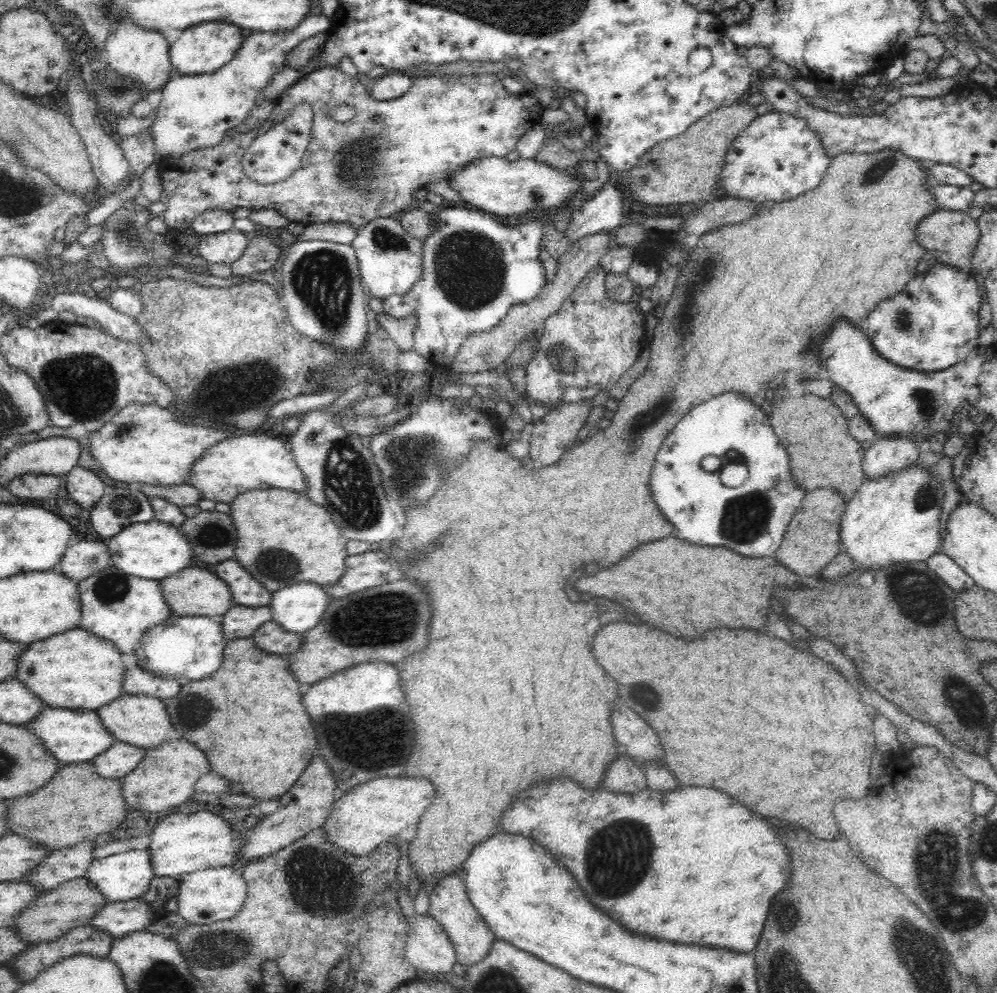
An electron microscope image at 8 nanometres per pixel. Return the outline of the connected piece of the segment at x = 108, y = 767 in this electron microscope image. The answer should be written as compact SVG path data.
M116 743L108 752L102 752L96 756L94 770L102 778L122 778L128 772L132 772L144 758L146 750L136 745L126 743Z

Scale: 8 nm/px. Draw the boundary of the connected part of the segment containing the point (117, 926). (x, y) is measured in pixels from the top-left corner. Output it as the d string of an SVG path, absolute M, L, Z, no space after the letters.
M143 900L106 903L95 912L89 925L118 939L131 932L146 931L153 915Z

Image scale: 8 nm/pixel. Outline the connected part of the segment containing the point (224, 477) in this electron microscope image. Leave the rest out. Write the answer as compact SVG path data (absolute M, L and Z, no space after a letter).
M250 434L214 443L191 466L187 484L193 486L201 498L226 503L231 503L239 494L256 489L260 484L300 493L306 492L307 488L303 472L300 472L288 444L264 434Z

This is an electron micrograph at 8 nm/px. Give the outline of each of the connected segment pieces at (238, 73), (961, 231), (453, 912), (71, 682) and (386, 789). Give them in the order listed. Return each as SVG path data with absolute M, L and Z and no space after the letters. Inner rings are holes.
M310 12L288 32L255 32L243 38L236 55L223 68L210 75L178 75L165 84L162 99L152 126L154 160L175 159L180 155L202 147L220 144L226 131L248 118L255 106L256 94L264 92L272 76L286 68L286 56L302 41L319 32L326 33L331 27L331 18L322 12Z
M940 208L934 210L924 220L918 222L918 226L914 230L914 239L924 247L924 250L934 262L965 269L975 274L972 254L974 254L978 240L980 240L980 229L976 219L970 217L968 212Z
M450 873L442 877L433 888L429 889L429 902L428 914L442 925L454 947L457 962L468 968L488 954L496 938L467 897L461 874Z
M78 626L76 630L30 644L20 654L16 680L20 680L30 692L36 692L36 696L40 696L48 707L95 711L124 694L126 670L122 654L114 643L87 630L80 630Z
M374 778L351 788L332 803L332 810L322 826L323 833L336 848L354 856L368 856L391 836L419 824L422 814L435 798L434 785L424 778Z

